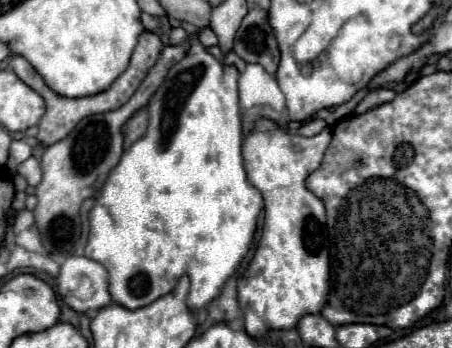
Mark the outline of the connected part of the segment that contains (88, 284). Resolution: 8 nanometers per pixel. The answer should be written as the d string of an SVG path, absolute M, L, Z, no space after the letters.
M69 255L65 259L57 277L57 289L63 301L79 313L111 303L105 267L85 255Z

